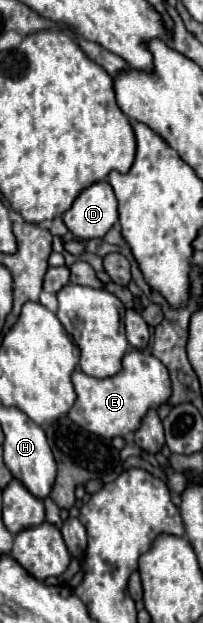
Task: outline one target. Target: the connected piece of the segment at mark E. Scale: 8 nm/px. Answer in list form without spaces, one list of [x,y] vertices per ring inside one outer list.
[[[127,351],[123,355],[121,371],[113,377],[95,379],[85,375],[83,371],[73,371],[71,375],[77,399],[67,413],[67,417],[83,427],[85,431],[91,431],[101,437],[125,437],[139,429],[139,423],[143,415],[149,409],[157,409],[161,403],[165,403],[171,395],[171,381],[167,379],[167,369],[159,359],[153,355],[141,353],[141,351]]]

